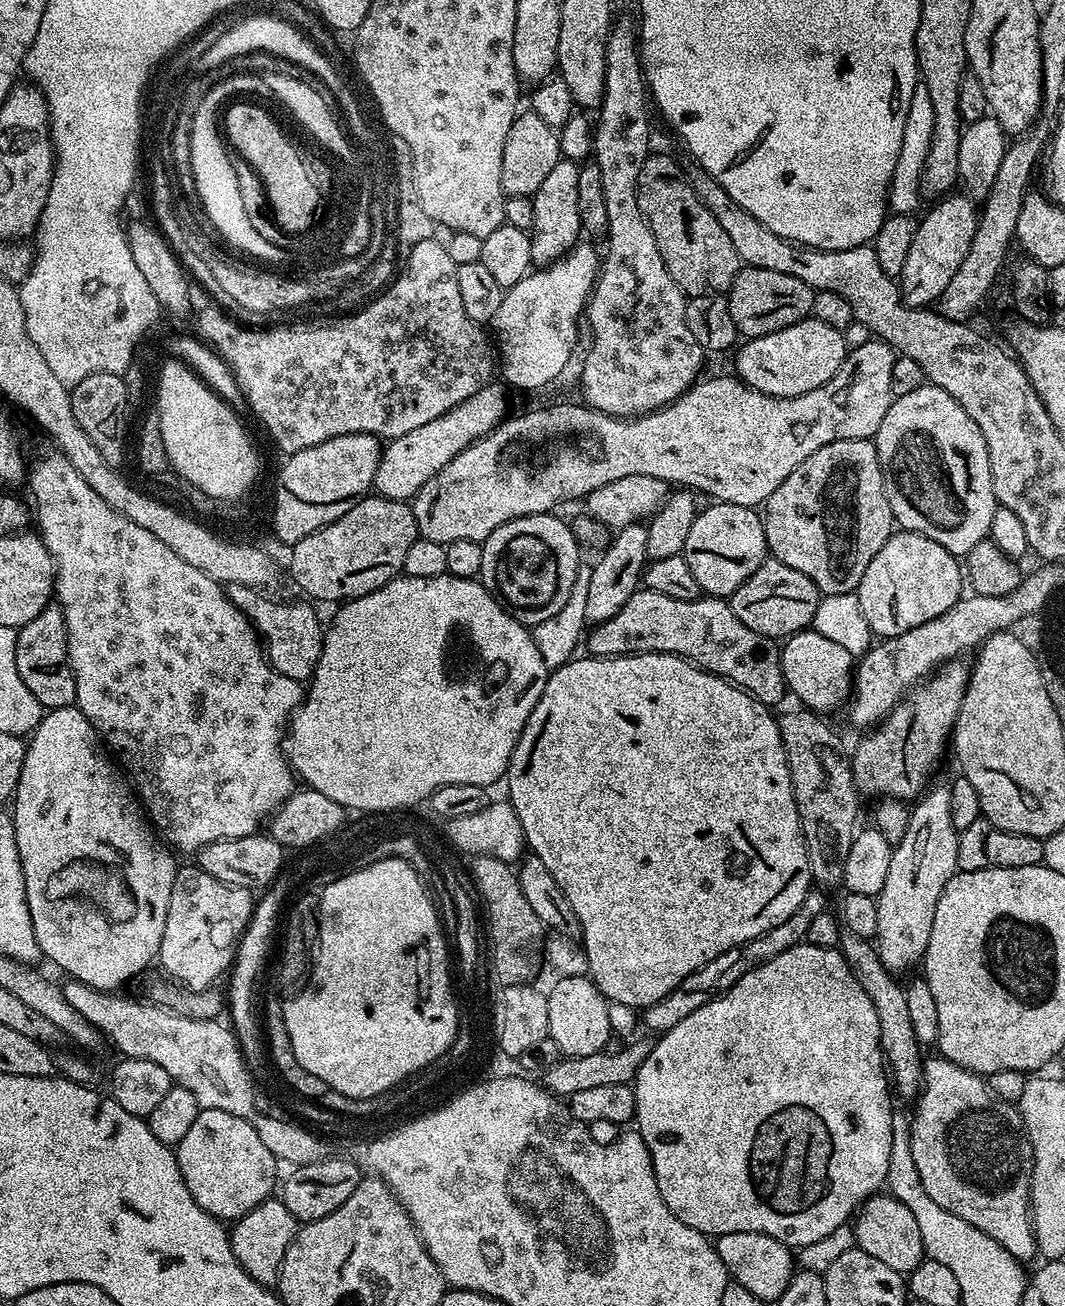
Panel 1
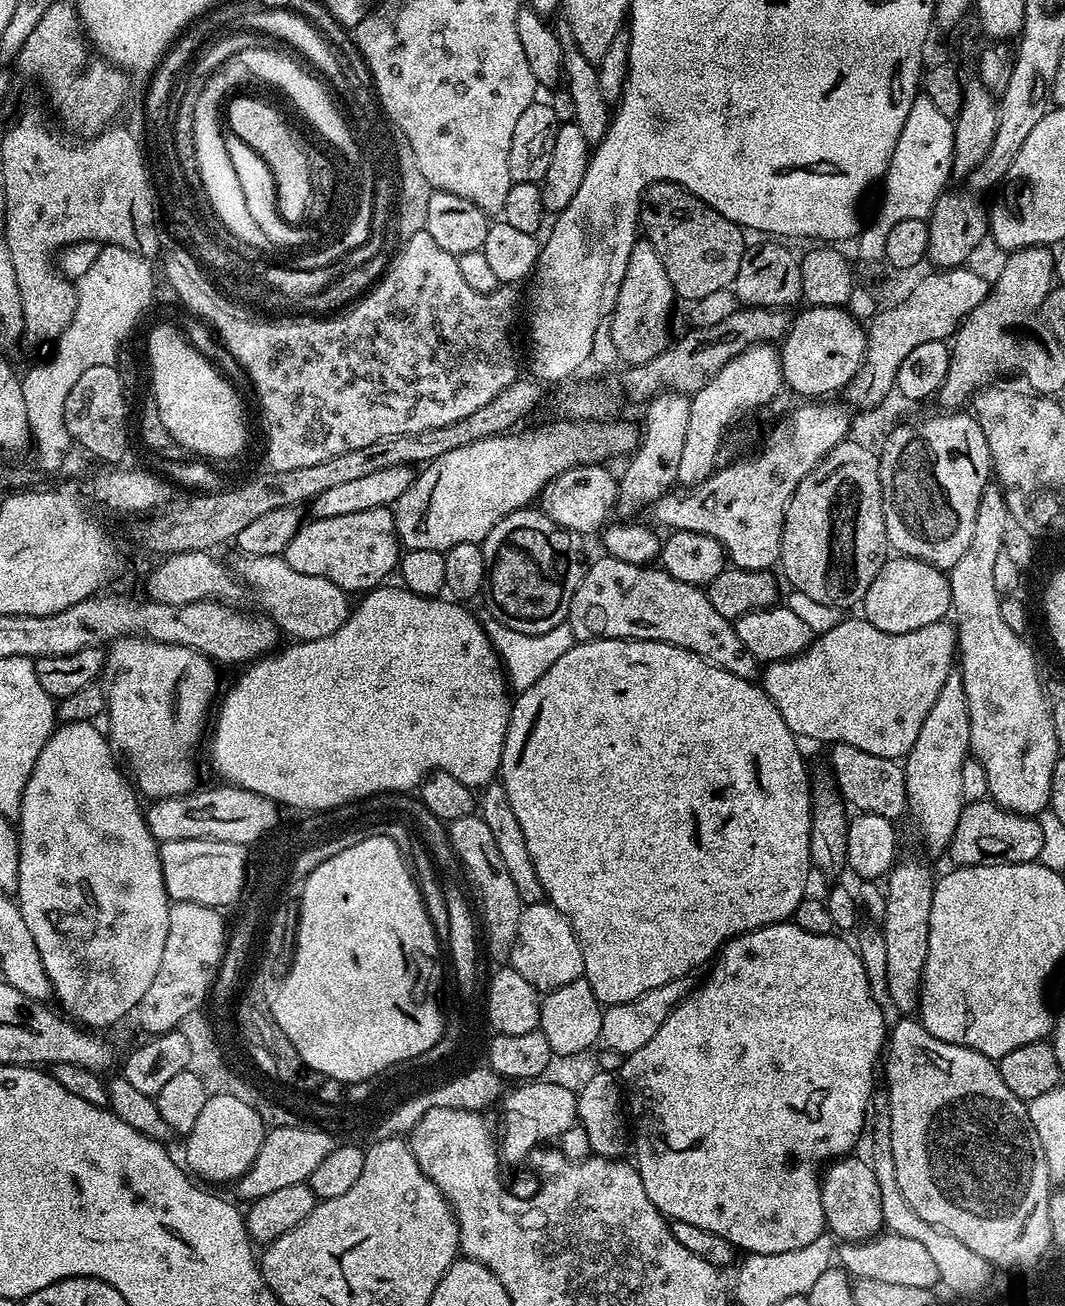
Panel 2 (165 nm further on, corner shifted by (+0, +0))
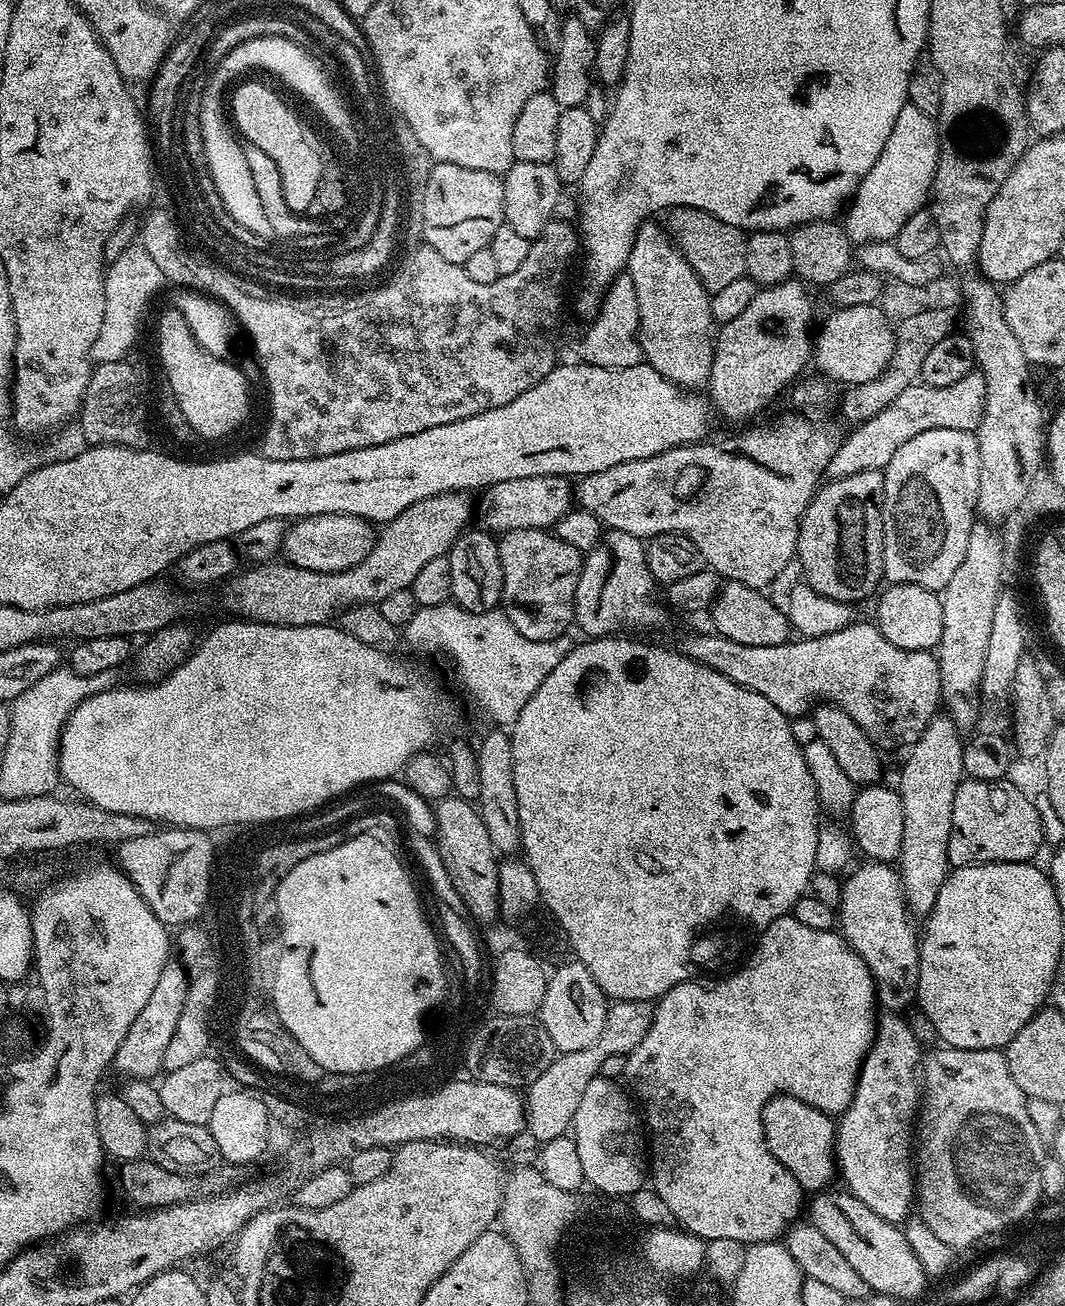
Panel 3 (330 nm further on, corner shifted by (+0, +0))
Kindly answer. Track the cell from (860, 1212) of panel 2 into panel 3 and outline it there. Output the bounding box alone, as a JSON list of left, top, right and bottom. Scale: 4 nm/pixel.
[762,1095,837,1194]

